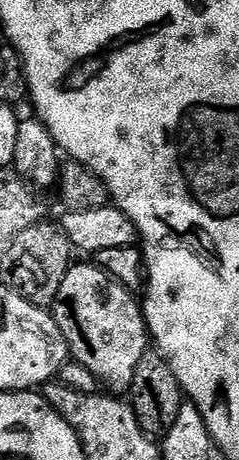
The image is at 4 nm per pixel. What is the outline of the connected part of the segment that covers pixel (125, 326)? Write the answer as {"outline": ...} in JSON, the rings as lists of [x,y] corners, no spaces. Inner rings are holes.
{"outline":[[[74,263],[67,275],[63,275],[59,295],[51,306],[55,323],[69,348],[70,358],[87,367],[97,382],[113,395],[128,394],[139,359],[143,359],[143,355],[151,349],[142,302],[133,297],[136,296],[96,263]]]}

